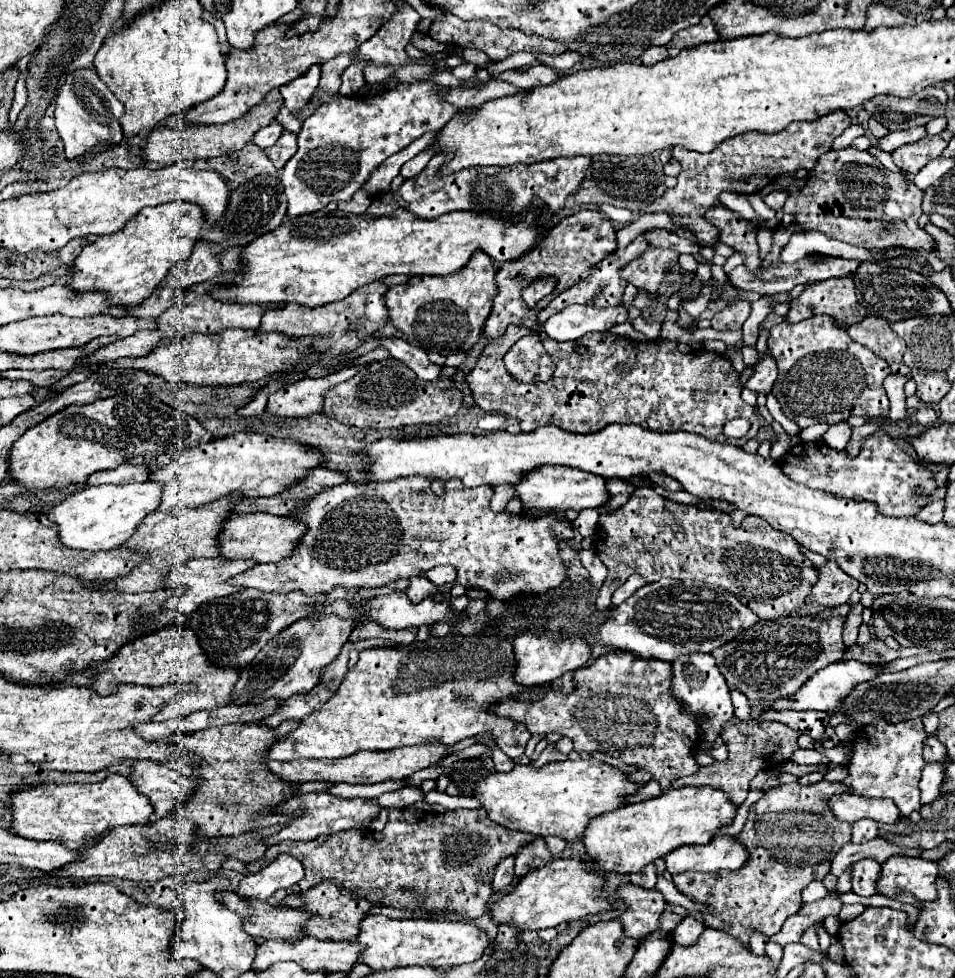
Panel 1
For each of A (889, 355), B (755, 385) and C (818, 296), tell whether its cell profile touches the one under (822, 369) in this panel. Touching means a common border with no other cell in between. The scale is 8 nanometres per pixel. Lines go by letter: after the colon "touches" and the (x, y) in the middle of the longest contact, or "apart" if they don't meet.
A: touches (869, 349)
B: touches (777, 369)
C: touches (811, 317)

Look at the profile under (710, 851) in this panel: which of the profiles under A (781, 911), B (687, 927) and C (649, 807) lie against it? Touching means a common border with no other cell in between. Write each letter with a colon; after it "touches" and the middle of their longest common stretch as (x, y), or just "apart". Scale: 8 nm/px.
A: touches (724, 869)
B: apart
C: touches (688, 844)

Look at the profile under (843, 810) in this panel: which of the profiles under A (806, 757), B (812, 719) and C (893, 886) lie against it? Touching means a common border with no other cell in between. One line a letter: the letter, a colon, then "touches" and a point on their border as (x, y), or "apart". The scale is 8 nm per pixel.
A: apart
B: apart
C: apart

